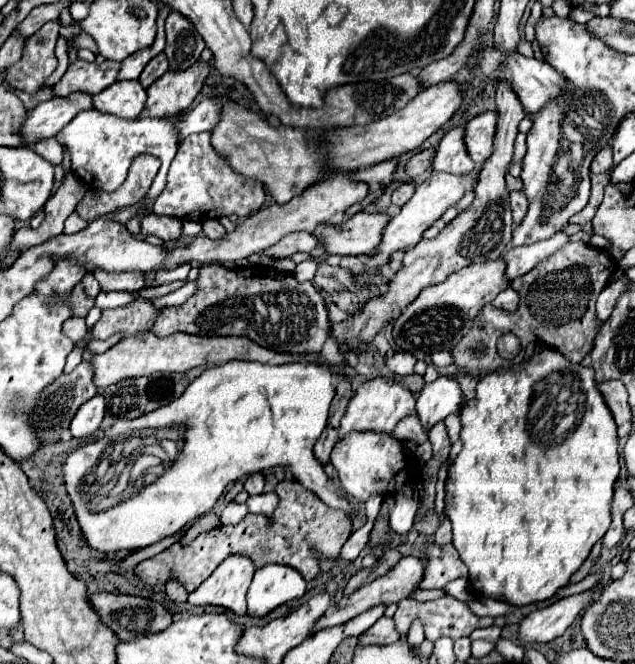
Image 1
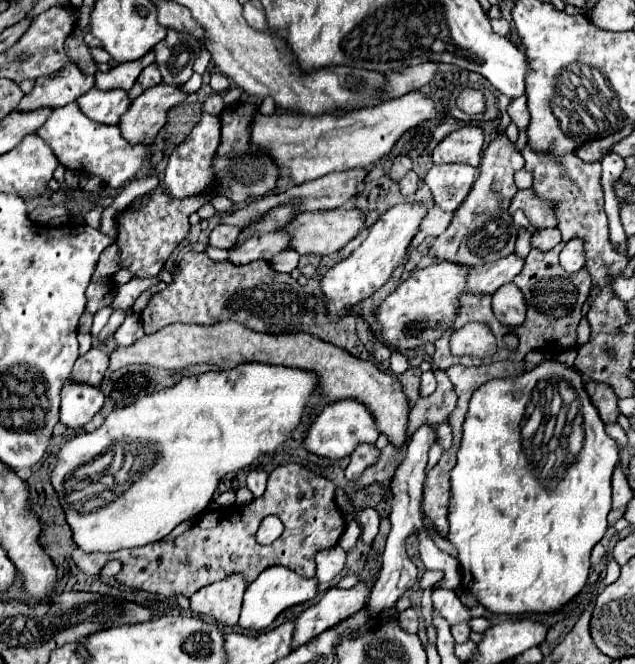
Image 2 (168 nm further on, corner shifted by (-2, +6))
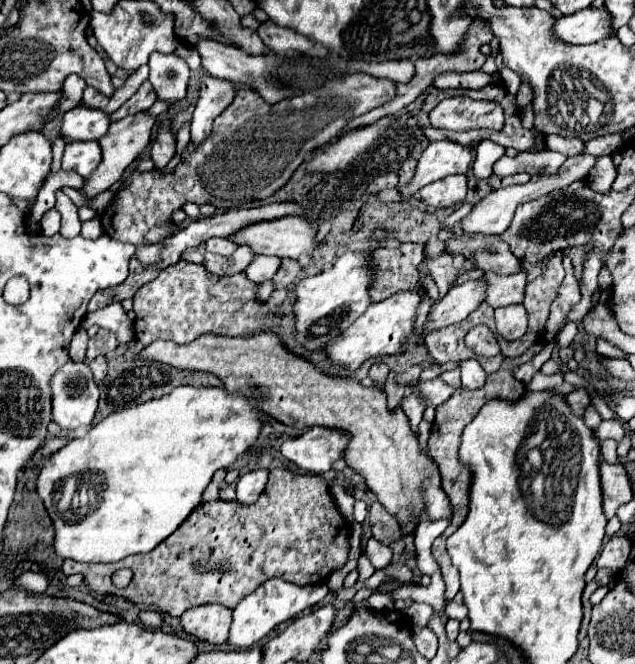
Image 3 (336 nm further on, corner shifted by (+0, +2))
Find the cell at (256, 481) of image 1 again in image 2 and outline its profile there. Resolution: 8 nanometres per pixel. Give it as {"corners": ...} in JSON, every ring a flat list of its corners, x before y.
{"corners":[[252,469,246,477,246,485,248,485,248,489,252,491,254,497,260,497,264,493,266,481,268,481,268,473,262,471,262,469]]}

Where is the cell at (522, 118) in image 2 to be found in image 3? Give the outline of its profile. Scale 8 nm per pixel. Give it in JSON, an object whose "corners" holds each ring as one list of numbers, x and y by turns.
{"corners":[[522,82,516,95,517,107,521,110,525,109,532,102,532,99,533,92,531,87,527,83]]}

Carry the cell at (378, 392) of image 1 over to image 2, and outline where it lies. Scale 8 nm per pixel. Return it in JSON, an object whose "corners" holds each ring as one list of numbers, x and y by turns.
{"corners":[[342,399,342,401,330,403,322,409,322,413,310,425,302,447,308,453,314,453,314,455,324,457,324,459,342,459,342,457,352,455,356,445,374,443,378,439,378,435,380,433,376,429,376,423,374,423,374,417,370,415,370,411,354,399]]}

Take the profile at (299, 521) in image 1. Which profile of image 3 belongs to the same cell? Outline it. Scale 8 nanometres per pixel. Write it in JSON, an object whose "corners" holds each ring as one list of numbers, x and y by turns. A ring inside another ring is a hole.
{"corners":[[274,469,270,471,270,479,266,483,264,493,252,505,242,505,238,501,202,503,166,541,162,541,162,545,158,545,150,553,130,555,118,563,78,563,72,559,64,559,62,571,66,575,72,573,86,575,88,587,96,593,120,595,134,603,152,605,160,613,180,617,186,609,204,603,222,603,234,609,240,603,240,599,244,599,260,583,276,575,298,585,324,583,334,569,344,565,348,557,348,537,350,537,350,527,342,517,342,513,338,511,324,477,294,475,288,469],[122,567,128,567,134,573,130,585,124,589,112,583,112,573]]}

